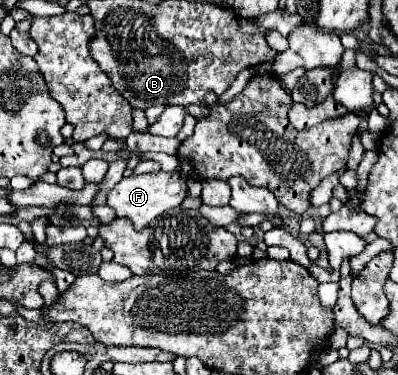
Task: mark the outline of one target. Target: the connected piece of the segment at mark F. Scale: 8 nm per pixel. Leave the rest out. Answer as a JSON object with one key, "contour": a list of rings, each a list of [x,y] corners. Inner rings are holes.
{"contour":[[[177,171],[165,173],[149,173],[149,175],[131,175],[127,179],[121,179],[107,195],[107,205],[115,209],[117,217],[125,217],[133,223],[137,231],[147,227],[153,219],[163,215],[165,211],[181,205],[181,201],[187,197],[187,185],[185,179],[177,175]]]}

